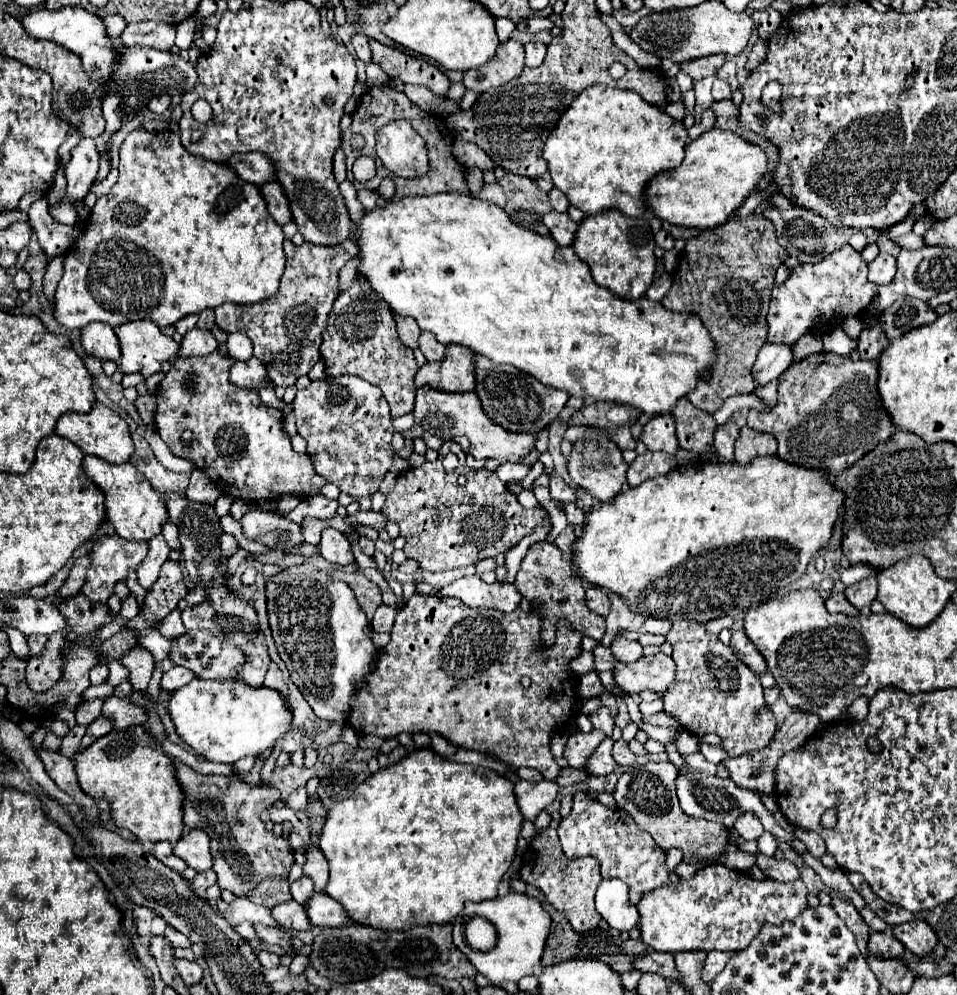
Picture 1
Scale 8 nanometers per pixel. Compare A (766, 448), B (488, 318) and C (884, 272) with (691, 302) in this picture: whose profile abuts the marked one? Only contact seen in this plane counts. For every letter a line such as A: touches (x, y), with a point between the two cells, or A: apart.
A: apart
B: touches (708, 334)
C: apart

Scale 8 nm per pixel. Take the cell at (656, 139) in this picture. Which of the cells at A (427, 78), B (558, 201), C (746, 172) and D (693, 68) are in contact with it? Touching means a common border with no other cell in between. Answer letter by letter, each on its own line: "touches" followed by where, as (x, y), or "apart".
A: apart
B: touches (564, 194)
C: touches (656, 175)
D: apart

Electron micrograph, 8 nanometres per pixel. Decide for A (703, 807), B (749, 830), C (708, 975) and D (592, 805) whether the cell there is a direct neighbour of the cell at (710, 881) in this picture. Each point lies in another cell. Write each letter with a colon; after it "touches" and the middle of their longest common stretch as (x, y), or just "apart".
A: apart
B: apart
C: touches (720, 950)
D: touches (650, 890)

